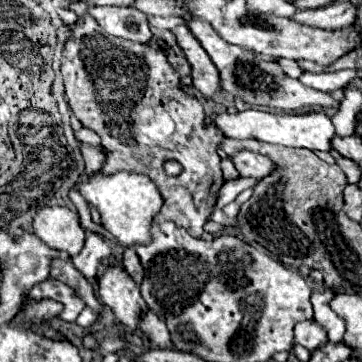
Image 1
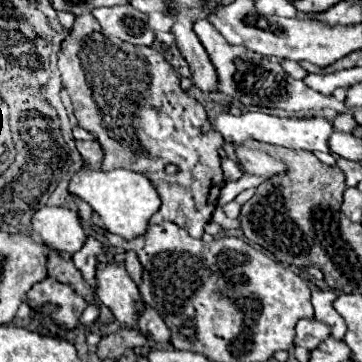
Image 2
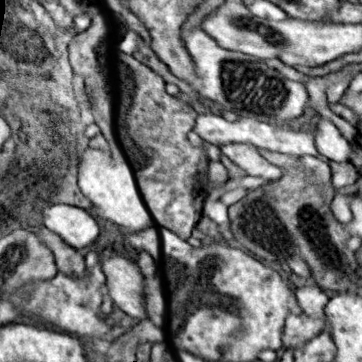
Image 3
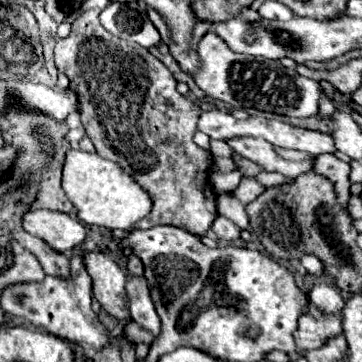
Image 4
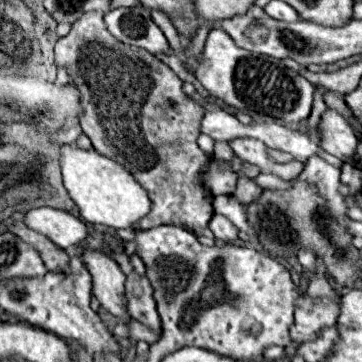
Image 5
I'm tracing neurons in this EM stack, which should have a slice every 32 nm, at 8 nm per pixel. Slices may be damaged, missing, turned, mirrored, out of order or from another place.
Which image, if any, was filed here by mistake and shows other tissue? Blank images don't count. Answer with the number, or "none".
none

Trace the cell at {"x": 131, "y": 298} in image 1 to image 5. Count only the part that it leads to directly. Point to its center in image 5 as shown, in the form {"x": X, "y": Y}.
{"x": 108, "y": 280}

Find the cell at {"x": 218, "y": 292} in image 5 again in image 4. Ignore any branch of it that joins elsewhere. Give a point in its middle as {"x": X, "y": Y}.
{"x": 232, "y": 304}

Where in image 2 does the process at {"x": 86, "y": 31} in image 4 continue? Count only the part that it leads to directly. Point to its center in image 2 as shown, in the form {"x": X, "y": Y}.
{"x": 127, "y": 95}

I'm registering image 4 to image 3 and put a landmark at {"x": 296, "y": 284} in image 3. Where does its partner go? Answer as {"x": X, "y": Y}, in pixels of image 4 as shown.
{"x": 311, "y": 285}

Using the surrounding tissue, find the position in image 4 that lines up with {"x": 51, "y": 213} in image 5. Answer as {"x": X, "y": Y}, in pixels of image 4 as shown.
{"x": 48, "y": 215}

